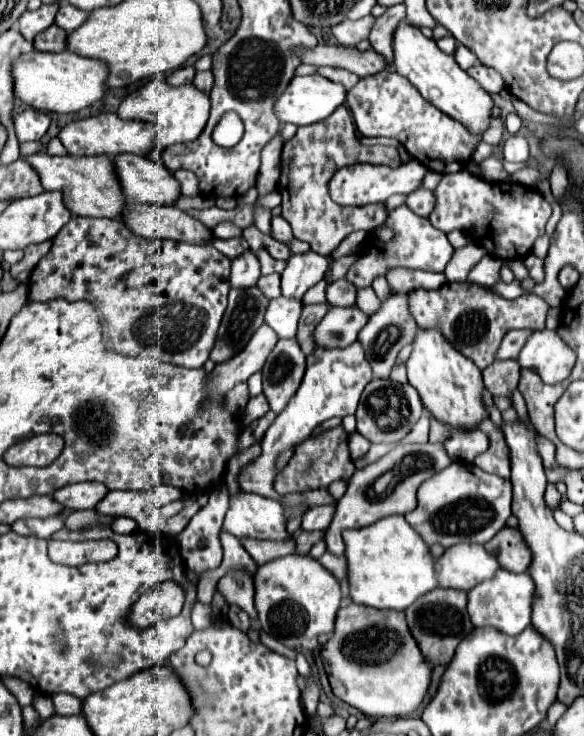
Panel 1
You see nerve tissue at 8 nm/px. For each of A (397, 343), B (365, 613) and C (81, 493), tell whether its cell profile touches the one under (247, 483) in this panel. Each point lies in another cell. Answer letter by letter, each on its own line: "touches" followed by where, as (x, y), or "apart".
A: touches (366, 357)
B: apart
C: apart

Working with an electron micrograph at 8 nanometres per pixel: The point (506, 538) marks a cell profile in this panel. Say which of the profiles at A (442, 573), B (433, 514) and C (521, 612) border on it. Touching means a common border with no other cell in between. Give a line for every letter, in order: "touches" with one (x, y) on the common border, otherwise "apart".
A: touches (491, 555)
B: touches (494, 534)
C: touches (512, 571)

